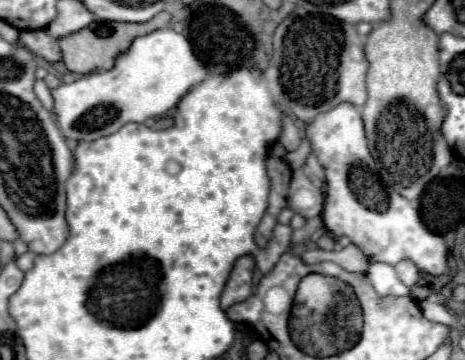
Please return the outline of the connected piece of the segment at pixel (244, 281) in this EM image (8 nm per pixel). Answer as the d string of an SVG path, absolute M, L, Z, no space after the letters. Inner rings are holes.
M250 255L240 257L226 281L226 287L220 295L220 307L228 309L234 303L240 303L250 297L252 293L252 269L254 269L254 259Z

